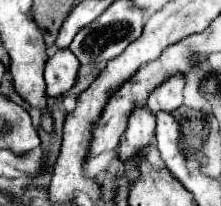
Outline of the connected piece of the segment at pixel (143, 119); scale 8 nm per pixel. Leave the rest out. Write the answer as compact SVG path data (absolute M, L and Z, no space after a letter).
M134 107L130 117L128 117L128 127L126 127L126 139L120 143L120 159L128 161L136 157L146 145L152 143L154 139L154 115L146 107Z

